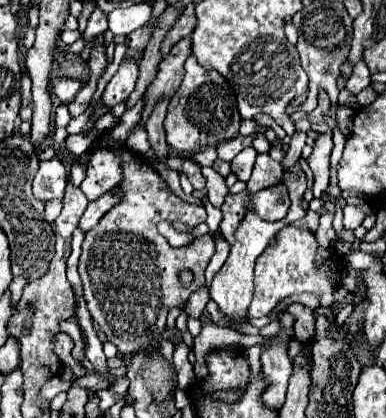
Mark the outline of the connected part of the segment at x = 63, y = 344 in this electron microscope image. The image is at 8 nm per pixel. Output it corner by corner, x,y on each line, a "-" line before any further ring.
58,333
58,335
56,335
56,347
54,347
54,353
56,353
66,365
68,365
68,361
72,359
72,357
70,357
72,347
74,347
74,341
72,341
70,335
66,335
66,333

